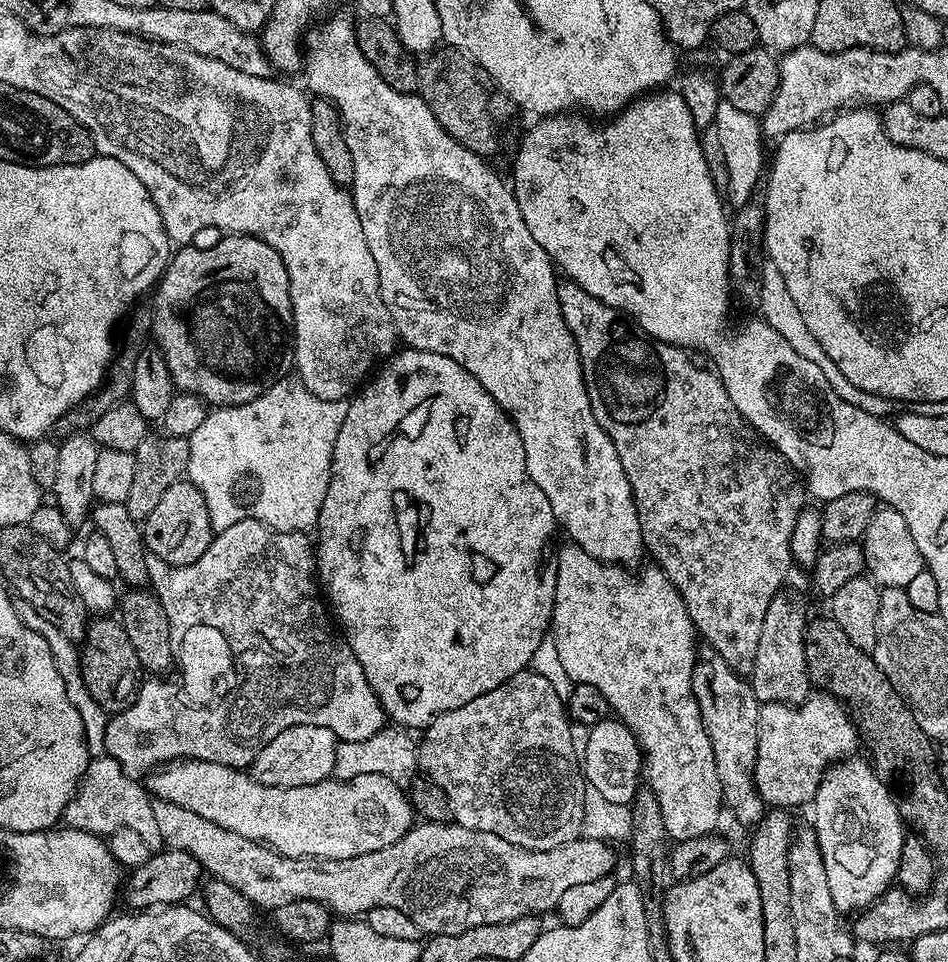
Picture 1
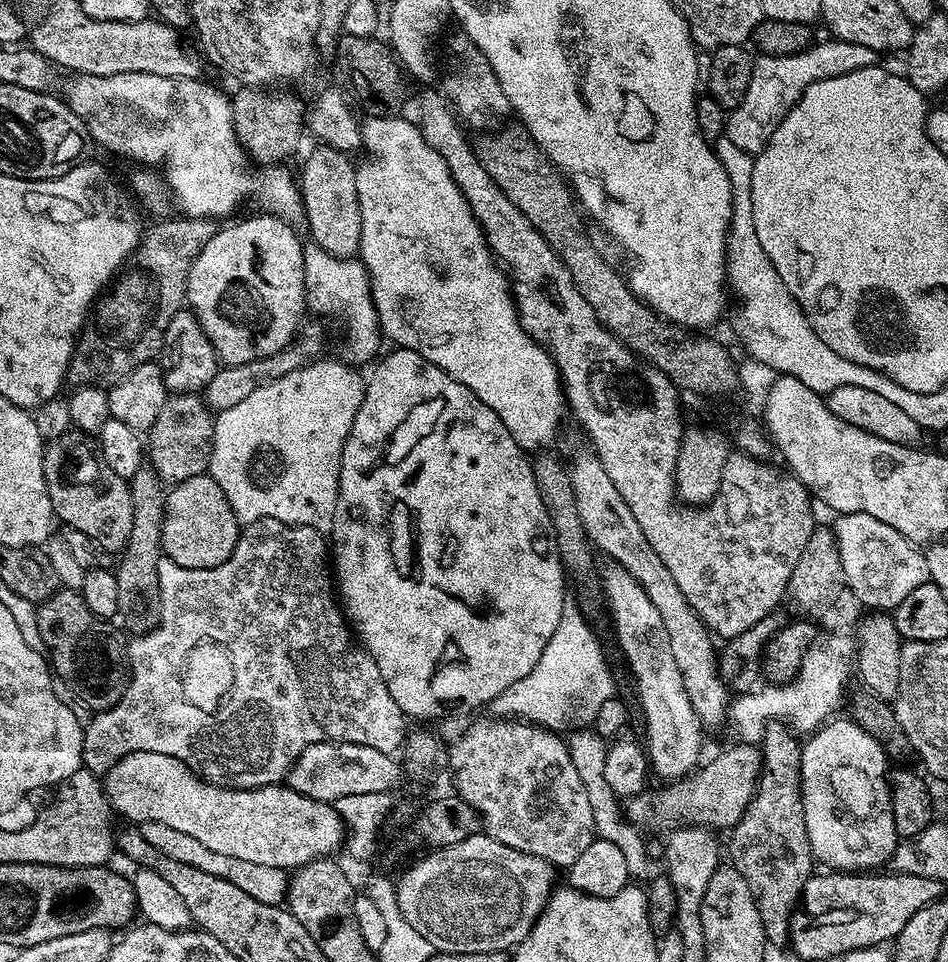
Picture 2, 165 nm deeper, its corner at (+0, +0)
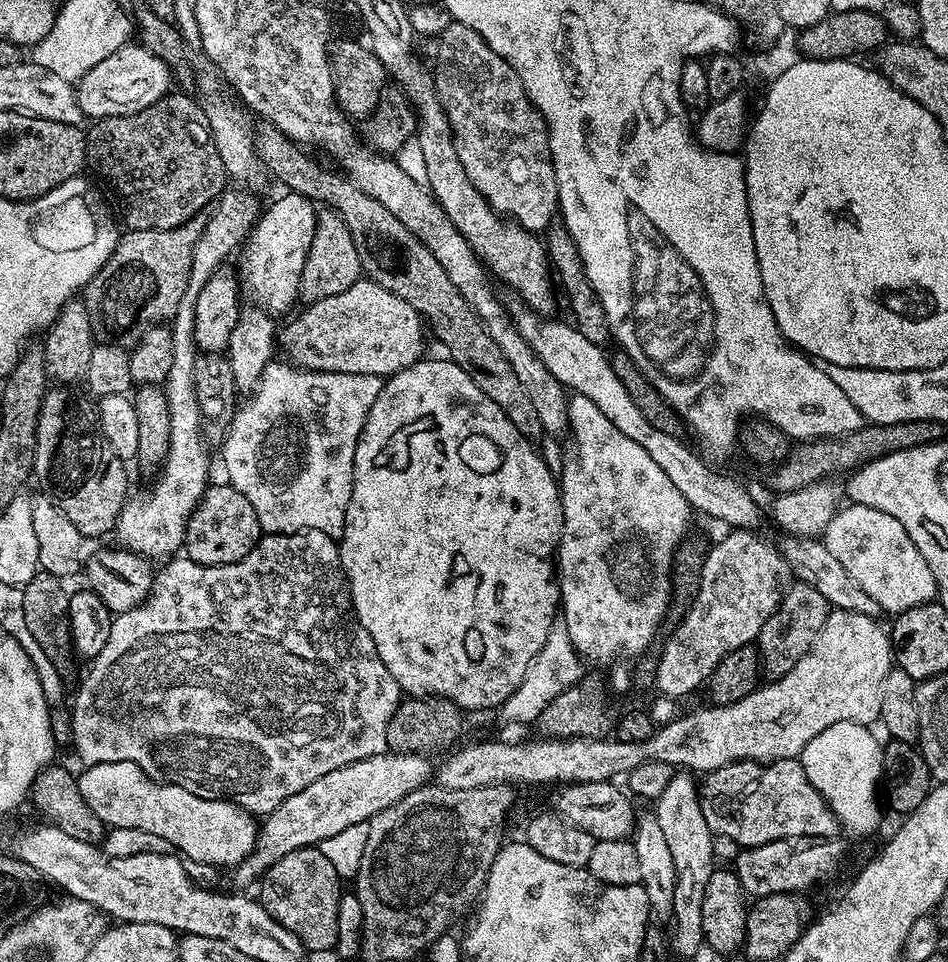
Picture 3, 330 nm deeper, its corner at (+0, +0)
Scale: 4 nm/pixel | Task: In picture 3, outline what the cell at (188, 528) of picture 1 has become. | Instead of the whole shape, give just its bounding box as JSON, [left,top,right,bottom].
[182,482,261,566]

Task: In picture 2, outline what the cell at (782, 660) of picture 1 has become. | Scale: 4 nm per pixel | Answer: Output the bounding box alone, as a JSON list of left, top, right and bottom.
[726,720,814,946]

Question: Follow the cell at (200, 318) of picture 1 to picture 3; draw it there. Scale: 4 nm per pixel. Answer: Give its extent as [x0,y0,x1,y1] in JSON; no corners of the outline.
[238,191,318,314]

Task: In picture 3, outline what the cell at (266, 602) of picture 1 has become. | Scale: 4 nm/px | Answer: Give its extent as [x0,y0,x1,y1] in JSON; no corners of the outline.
[70,530,402,814]

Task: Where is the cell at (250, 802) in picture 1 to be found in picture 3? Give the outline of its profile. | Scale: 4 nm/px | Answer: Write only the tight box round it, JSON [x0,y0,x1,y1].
[76,762,258,868]

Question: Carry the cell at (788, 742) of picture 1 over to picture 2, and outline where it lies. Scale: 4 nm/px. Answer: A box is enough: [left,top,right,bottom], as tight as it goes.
[627,742,761,830]

